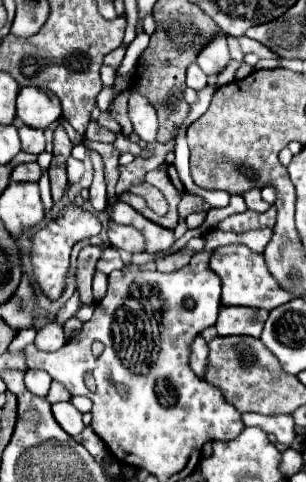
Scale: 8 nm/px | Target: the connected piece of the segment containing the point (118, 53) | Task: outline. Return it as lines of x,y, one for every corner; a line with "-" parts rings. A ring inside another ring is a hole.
122,44
122,46
118,46
117,49
110,52
104,57
104,65
111,66
116,70
116,68
118,68
118,66
121,64
125,52
126,48
124,47
124,44

